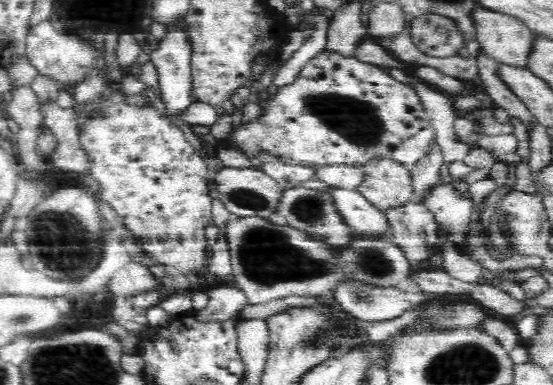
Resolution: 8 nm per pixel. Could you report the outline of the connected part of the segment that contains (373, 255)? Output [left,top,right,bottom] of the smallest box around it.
[222,217,414,303]

